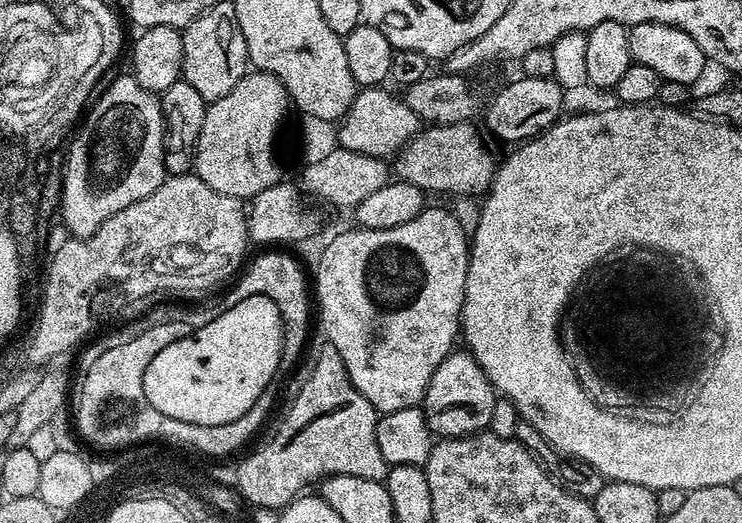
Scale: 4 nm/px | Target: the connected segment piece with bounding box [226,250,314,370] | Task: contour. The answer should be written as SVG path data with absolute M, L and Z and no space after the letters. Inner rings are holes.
M264 250L261 252L264 253L252 265L249 263L239 273L238 279L231 285L233 288L229 290L226 300L228 304L237 304L242 302L242 298L265 296L274 302L274 306L278 306L280 323L284 325L285 339L284 348L280 351L280 367L287 370L299 362L300 355L303 354L304 347L308 344L308 323L311 320L313 323L314 320L314 312L310 307L310 280L309 277L308 280L304 277L299 262L284 253L287 251ZM308 304L310 309L308 309Z

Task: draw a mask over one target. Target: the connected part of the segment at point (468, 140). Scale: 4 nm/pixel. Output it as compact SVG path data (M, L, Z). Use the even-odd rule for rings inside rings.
M465 122L425 127L399 153L395 161L397 164L394 164L395 175L418 186L425 194L449 192L452 196L479 197L487 193L498 164L495 159L492 161L491 150L484 145L473 124Z

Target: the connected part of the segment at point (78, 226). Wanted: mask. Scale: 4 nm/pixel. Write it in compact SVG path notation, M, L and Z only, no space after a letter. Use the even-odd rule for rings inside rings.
M131 74L118 77L104 93L102 92L95 97L96 105L94 100L87 109L81 136L74 138L67 145L66 159L62 165L64 191L60 194L58 216L76 238L94 234L98 226L106 222L106 218L118 214L118 210L126 210L126 206L146 198L146 194L154 194L154 190L158 190L158 186L166 178L164 171L166 125L159 99L153 93L147 92Z

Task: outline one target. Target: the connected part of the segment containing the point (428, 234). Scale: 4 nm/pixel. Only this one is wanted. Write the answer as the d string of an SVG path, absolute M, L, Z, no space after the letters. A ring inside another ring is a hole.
M425 207L423 212L418 214L418 218L410 218L410 222L402 222L402 226L390 226L390 230L370 230L352 226L349 232L340 232L324 248L324 253L320 256L320 265L316 268L316 280L314 276L314 304L318 309L318 324L324 327L327 343L342 354L342 362L346 366L346 374L350 382L370 402L376 407L377 413L393 412L394 410L406 410L417 407L423 401L426 390L430 386L430 378L434 378L434 370L442 366L442 362L447 358L449 352L453 351L452 344L461 335L460 327L460 306L464 303L464 283L468 273L468 253L470 251L470 236L464 233L464 224L452 212L447 212L444 208Z

